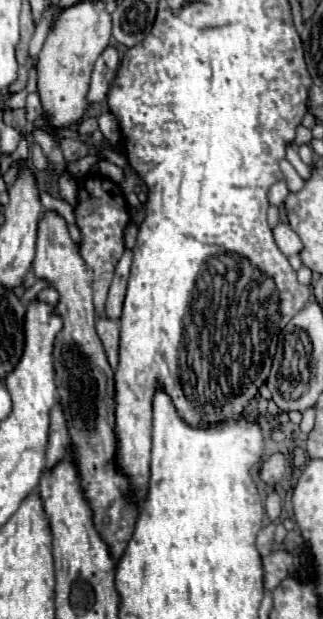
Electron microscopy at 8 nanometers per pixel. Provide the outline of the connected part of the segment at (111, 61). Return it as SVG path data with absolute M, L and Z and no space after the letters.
M107 48L95 62L93 76L91 76L91 88L87 94L89 102L103 102L111 82L115 80L119 68L119 54L115 48Z

